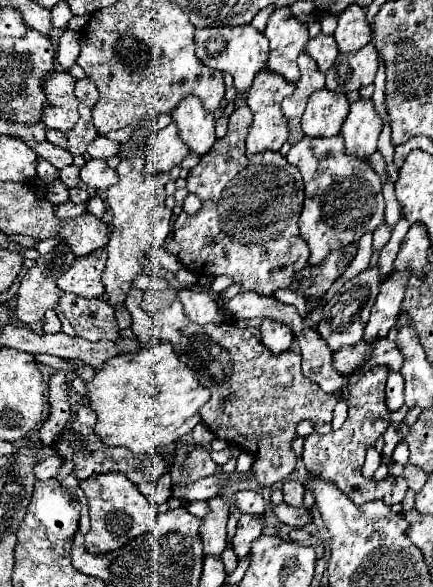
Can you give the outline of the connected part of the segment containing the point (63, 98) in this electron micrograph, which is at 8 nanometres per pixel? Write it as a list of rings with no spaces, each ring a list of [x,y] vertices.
[[[53,72],[45,78],[45,96],[47,104],[43,108],[43,122],[51,130],[69,132],[77,120],[77,106],[79,100],[73,94],[75,78],[71,78],[67,72]]]

